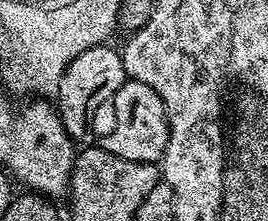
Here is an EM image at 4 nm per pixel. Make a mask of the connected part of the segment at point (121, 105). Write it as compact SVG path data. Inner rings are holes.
M129 79L114 93L112 107L113 128L99 139L100 146L104 147L107 153L115 153L115 157L140 163L157 163L165 158L169 140L169 118L159 93L155 93L151 85Z

